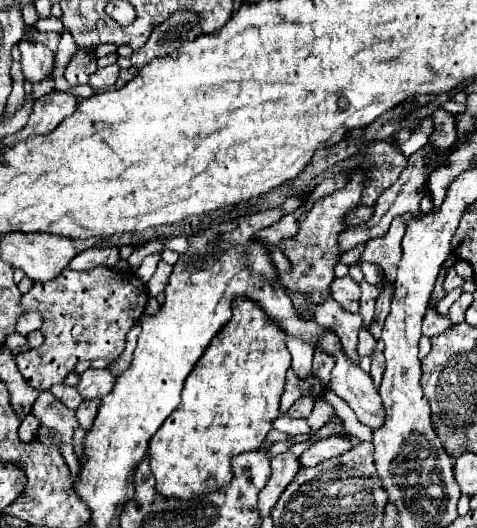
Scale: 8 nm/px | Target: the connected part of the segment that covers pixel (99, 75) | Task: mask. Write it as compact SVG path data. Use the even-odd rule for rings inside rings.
M111 64L105 68L99 68L91 78L89 78L89 86L95 90L107 90L115 84L119 76L119 64Z

